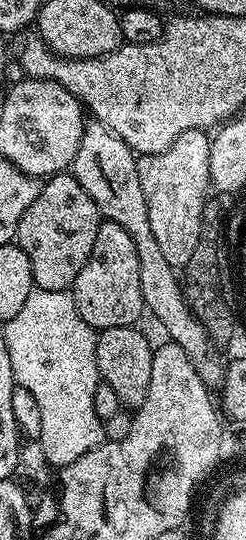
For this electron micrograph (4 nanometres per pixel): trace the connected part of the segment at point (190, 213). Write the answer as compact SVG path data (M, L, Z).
M206 130L183 131L183 135L179 135L179 139L175 139L175 143L171 143L171 147L167 147L165 151L142 153L137 158L139 183L143 183L143 199L147 199L147 219L151 219L151 232L155 234L155 239L163 251L163 256L166 257L167 263L171 263L173 268L178 271L184 270L191 255L195 255L195 247L199 247L203 236L203 222L207 208L205 196L211 193L209 184L210 140L210 134Z

